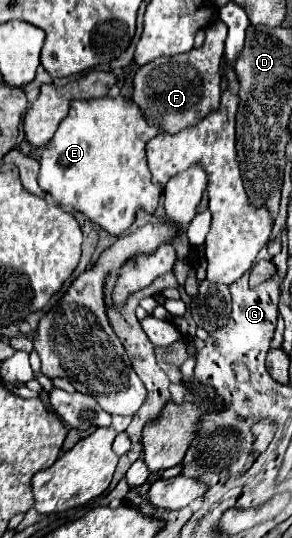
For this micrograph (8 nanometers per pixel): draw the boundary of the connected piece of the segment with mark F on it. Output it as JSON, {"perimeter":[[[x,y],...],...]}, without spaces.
{"perimeter":[[[213,21],[205,29],[205,43],[193,47],[187,53],[173,57],[159,57],[135,73],[135,91],[133,101],[143,109],[147,119],[153,125],[159,125],[161,131],[179,133],[181,129],[199,123],[205,115],[219,107],[221,101],[221,51],[225,45],[225,23]]]}

